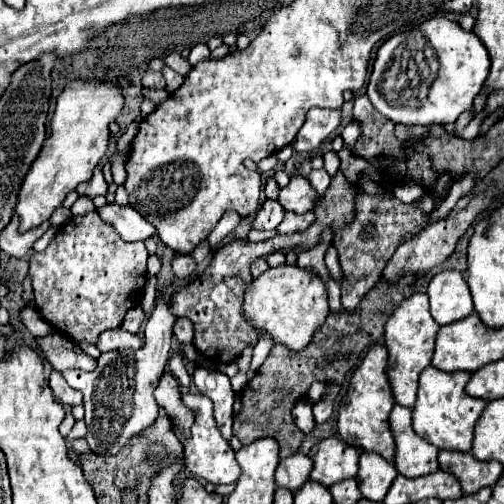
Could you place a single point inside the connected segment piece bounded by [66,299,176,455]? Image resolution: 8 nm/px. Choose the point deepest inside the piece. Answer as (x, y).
(118, 408)

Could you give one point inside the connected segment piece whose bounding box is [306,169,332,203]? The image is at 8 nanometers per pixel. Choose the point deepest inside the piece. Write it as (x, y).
(319, 180)

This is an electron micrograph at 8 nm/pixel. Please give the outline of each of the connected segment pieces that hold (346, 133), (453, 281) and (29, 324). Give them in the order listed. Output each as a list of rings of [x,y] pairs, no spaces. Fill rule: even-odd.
[[[356,121],[348,123],[348,125],[344,127],[344,131],[340,133],[340,137],[344,139],[344,145],[346,145],[348,149],[354,149],[354,143],[356,143],[358,135],[360,135],[360,125],[358,125]]]
[[[442,271],[428,283],[430,313],[438,325],[460,321],[474,313],[468,283],[458,271]]]
[[[26,306],[21,310],[20,320],[33,337],[44,337],[52,331],[51,325],[44,321],[35,308]]]

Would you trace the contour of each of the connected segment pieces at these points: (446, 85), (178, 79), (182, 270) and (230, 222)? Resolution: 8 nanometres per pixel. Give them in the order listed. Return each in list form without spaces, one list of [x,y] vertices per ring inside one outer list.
[[[432,17],[410,31],[392,35],[380,45],[366,95],[372,107],[394,123],[448,125],[448,123],[454,123],[460,113],[472,109],[472,101],[480,93],[488,75],[488,69],[490,69],[488,51],[484,49],[482,41],[472,31],[464,31],[458,23],[446,17]]]
[[[164,67],[164,69],[162,69],[162,75],[164,75],[164,79],[166,79],[166,91],[168,91],[168,93],[176,91],[176,89],[184,83],[184,77],[178,75],[178,73],[174,73],[170,67]]]
[[[176,255],[172,261],[172,269],[176,277],[186,279],[196,271],[196,261],[192,259],[192,255]]]
[[[226,211],[226,215],[222,215],[222,219],[218,221],[218,227],[214,227],[214,231],[212,231],[210,237],[208,237],[210,247],[216,249],[216,247],[222,243],[222,239],[224,239],[230,231],[236,229],[236,225],[240,223],[240,219],[242,219],[242,217],[240,217],[236,211]]]

